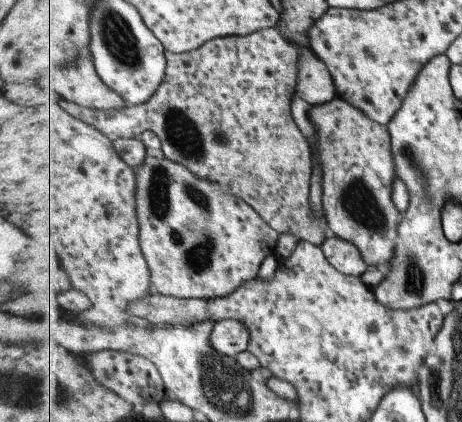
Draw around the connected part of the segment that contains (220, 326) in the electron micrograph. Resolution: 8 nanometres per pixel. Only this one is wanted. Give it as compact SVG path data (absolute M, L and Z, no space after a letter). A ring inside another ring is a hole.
M223 319L216 322L211 342L221 354L236 357L248 350L251 340L249 327L237 319Z

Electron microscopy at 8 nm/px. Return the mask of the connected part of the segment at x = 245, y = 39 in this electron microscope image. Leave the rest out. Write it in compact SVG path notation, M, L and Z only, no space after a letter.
M277 28L263 29L257 32L254 32L250 35L239 35L239 36L230 36L230 37L221 37L218 39L210 40L206 42L205 45L200 46L198 49L187 51L184 53L172 53L171 51L166 51L166 59L167 59L167 72L166 76L163 79L159 88L155 91L153 97L150 98L149 101L145 102L145 104L137 105L137 106L125 106L120 109L111 109L111 110L99 110L99 109L89 109L87 107L81 106L77 104L77 102L68 101L67 99L60 98L58 103L65 109L69 114L75 115L75 118L82 120L83 122L89 123L91 126L94 126L97 130L100 130L106 137L109 137L112 141L116 141L117 139L139 139L146 144L146 147L151 150L151 148L155 148L155 150L163 149L164 154L168 157L169 160L172 160L176 163L181 163L183 166L186 166L193 174L196 174L199 178L203 180L211 181L212 183L216 183L219 187L222 187L223 190L230 191L236 197L243 199L245 202L248 202L266 221L269 223L269 226L272 226L275 230L278 230L280 234L283 233L291 233L296 237L299 237L300 240L303 241L311 241L316 245L322 246L322 242L326 240L325 238L325 230L323 230L323 226L321 226L321 221L325 224L325 226L329 227L326 224L326 219L324 218L324 214L321 216L320 220L317 221L313 216L311 216L311 204L309 204L309 192L311 192L311 183L313 181L313 172L314 172L314 163L312 156L312 148L311 144L308 141L306 135L303 134L303 131L298 127L298 123L295 122L294 114L292 113L292 104L294 101L294 96L297 94L296 92L296 84L298 80L298 62L300 59L300 48L295 43L292 43L284 33L279 32Z

